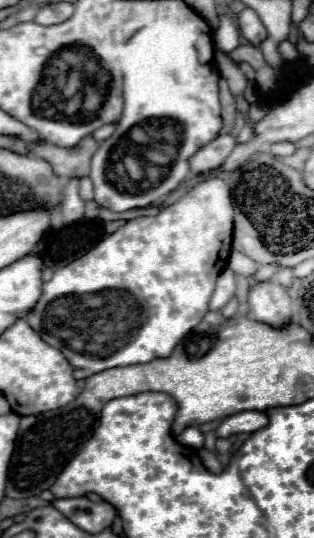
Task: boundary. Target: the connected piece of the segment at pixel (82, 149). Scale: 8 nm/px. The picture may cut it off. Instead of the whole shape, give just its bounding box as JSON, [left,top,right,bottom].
[30,137,100,177]

